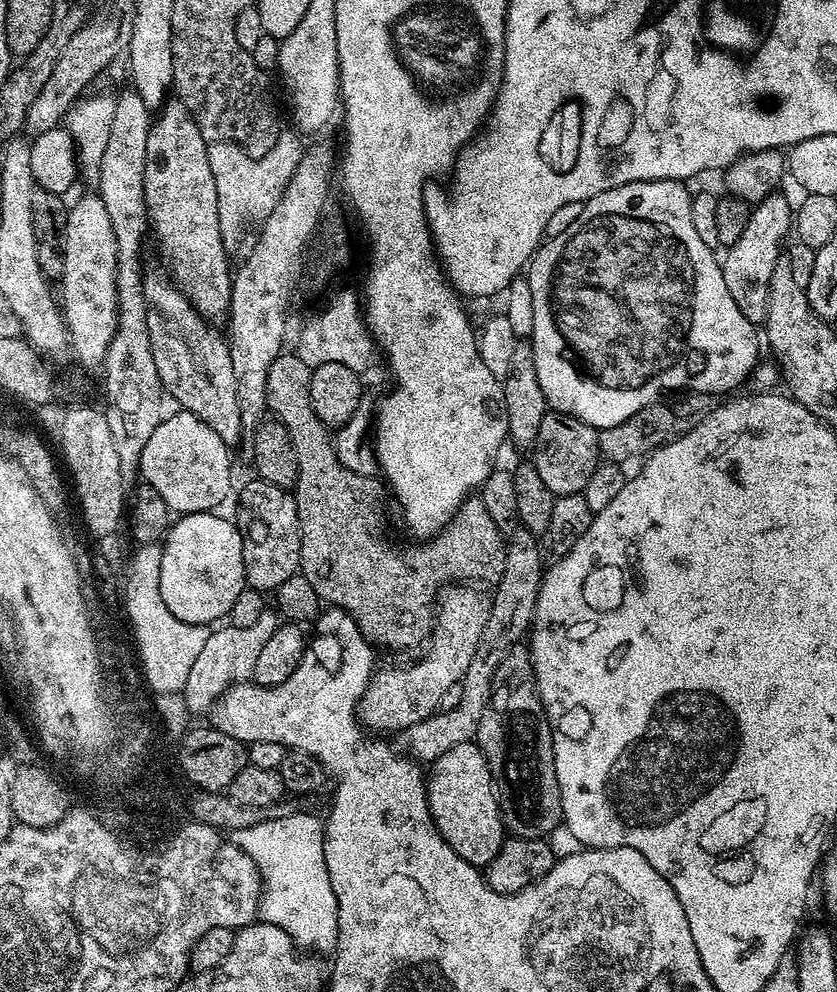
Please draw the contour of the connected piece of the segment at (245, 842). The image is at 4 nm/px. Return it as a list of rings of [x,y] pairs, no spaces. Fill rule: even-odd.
[[[296,810],[290,816],[283,816],[277,820],[263,820],[254,826],[235,829],[230,838],[252,859],[260,872],[262,891],[259,919],[263,923],[286,930],[288,937],[301,950],[307,950],[312,954],[331,953],[338,938],[338,898],[334,894],[334,886],[330,886],[330,874],[324,861],[324,825],[321,817]]]

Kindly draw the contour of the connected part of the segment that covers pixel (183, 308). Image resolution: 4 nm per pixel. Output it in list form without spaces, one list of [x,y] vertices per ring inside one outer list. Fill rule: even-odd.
[[[147,271],[143,278],[151,357],[158,369],[159,380],[165,393],[170,398],[172,396],[183,411],[206,422],[224,444],[235,446],[242,440],[243,424],[228,341],[223,333],[218,334],[213,329],[215,327],[198,314],[180,289],[171,283],[171,277],[160,272]]]

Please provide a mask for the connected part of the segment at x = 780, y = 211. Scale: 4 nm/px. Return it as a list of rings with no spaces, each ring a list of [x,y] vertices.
[[[781,194],[767,196],[759,201],[748,213],[748,225],[742,230],[738,242],[727,245],[725,256],[722,256],[722,267],[726,286],[730,289],[730,298],[742,310],[742,318],[753,326],[763,325],[770,298],[770,274],[782,255],[782,249],[790,236],[794,224],[794,208]]]

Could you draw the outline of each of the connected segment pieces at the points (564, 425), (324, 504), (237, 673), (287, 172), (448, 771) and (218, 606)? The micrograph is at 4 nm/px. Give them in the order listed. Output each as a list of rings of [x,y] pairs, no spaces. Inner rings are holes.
[[[555,410],[548,411],[542,418],[542,426],[538,426],[535,452],[534,463],[538,474],[542,482],[546,482],[546,490],[550,490],[555,497],[583,493],[590,476],[602,463],[598,429]]]
[[[281,354],[274,358],[266,374],[268,412],[286,426],[298,458],[294,495],[300,527],[299,575],[304,576],[310,586],[314,586],[325,605],[347,612],[369,644],[381,644],[392,652],[408,652],[420,643],[423,645],[431,637],[434,605],[441,589],[453,582],[479,582],[488,586],[498,583],[506,562],[505,533],[494,526],[494,518],[490,518],[490,510],[486,510],[479,495],[472,494],[437,536],[416,546],[420,548],[404,551],[391,548],[384,541],[384,520],[380,517],[380,499],[384,492],[386,496],[385,485],[372,476],[354,474],[340,464],[337,445],[336,448],[332,445],[333,433],[321,422],[318,414],[314,414],[314,406],[310,402],[311,377],[312,368],[295,354]]]
[[[265,610],[262,618],[254,622],[254,626],[225,626],[213,630],[210,638],[206,638],[206,646],[202,646],[202,651],[198,653],[194,666],[190,666],[190,678],[186,678],[182,693],[183,707],[189,713],[211,713],[214,705],[229,688],[251,681],[260,651],[266,647],[267,640],[273,636],[274,630],[280,627],[281,623],[281,617],[275,611]]]
[[[281,131],[270,154],[259,158],[253,158],[243,148],[227,142],[216,142],[209,147],[214,186],[218,190],[218,222],[225,245],[232,246],[247,224],[263,222],[276,209],[280,195],[286,190],[294,170],[298,170],[298,162],[304,156],[305,145],[300,144],[299,139],[301,137],[295,131]]]
[[[473,742],[446,750],[446,754],[431,761],[426,772],[426,783],[430,814],[450,850],[476,868],[484,869],[494,854],[502,850],[506,829],[504,817],[500,814],[500,801],[492,783],[492,772],[480,745]]]
[[[185,512],[177,524],[175,521],[169,527],[162,541],[162,602],[166,602],[166,610],[170,610],[174,618],[182,618],[182,622],[212,626],[223,621],[234,606],[234,598],[238,598],[246,586],[242,534],[231,519],[223,520],[216,515],[220,514]]]

